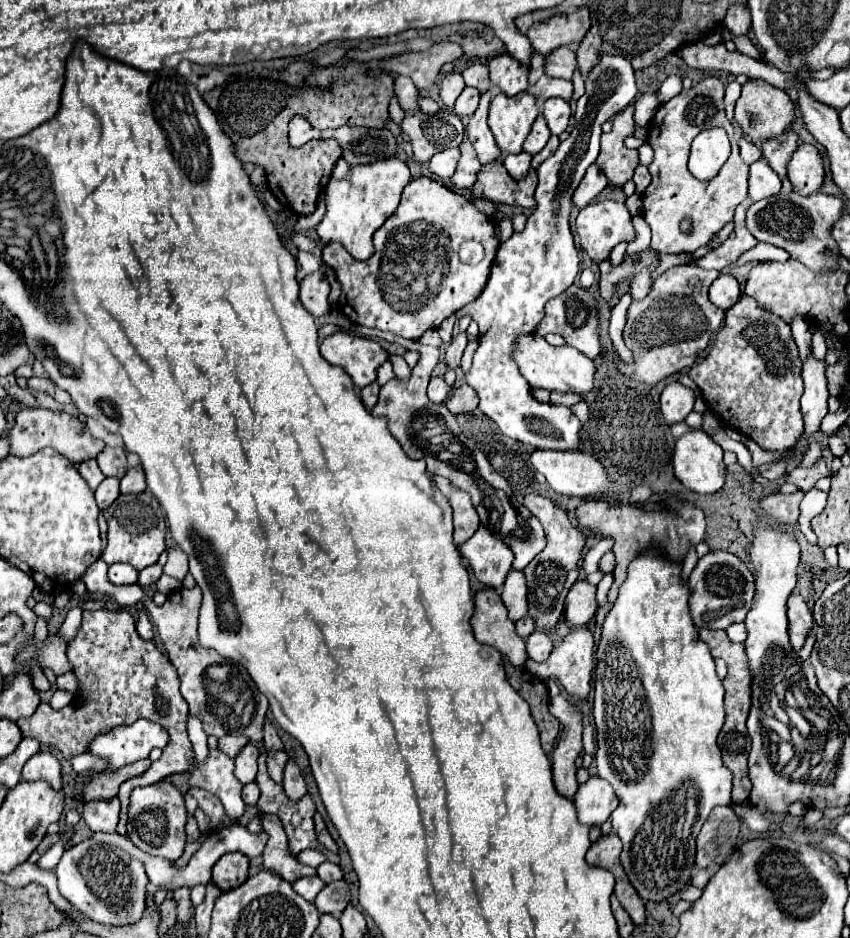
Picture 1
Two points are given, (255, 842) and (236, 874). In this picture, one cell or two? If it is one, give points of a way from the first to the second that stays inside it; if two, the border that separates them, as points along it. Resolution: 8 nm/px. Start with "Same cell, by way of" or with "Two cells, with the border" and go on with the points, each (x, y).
Two cells, with the border (212, 880), (213, 867), (223, 855), (239, 852), (247, 855), (250, 860)

